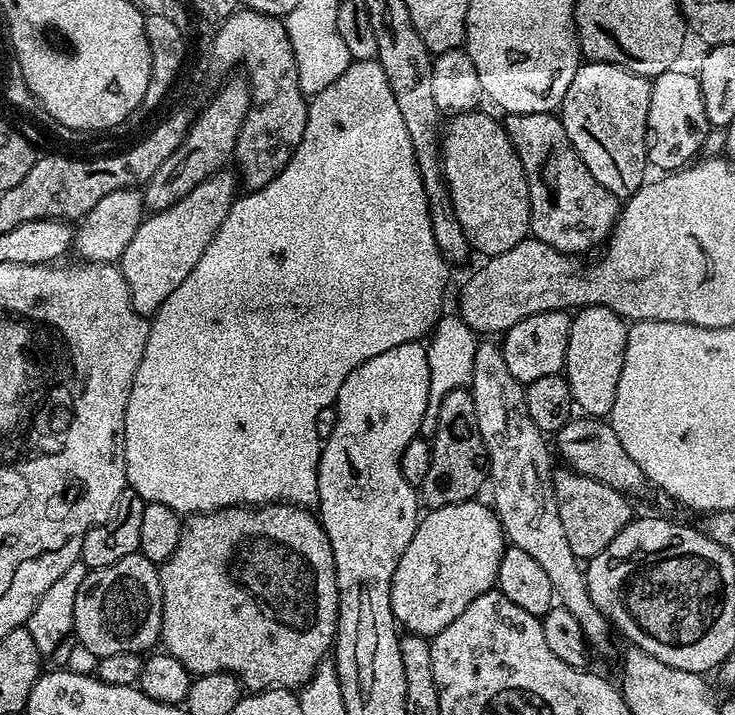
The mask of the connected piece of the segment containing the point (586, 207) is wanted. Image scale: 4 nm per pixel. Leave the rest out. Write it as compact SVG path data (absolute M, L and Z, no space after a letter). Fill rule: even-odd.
M514 112L505 115L502 123L528 179L531 235L546 242L546 246L569 254L584 254L580 252L595 244L603 245L612 235L622 207L621 201L588 173L570 138L566 138L559 115Z

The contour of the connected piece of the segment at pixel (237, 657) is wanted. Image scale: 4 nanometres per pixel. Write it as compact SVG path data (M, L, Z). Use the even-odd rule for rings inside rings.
M269 502L256 507L237 506L220 508L217 512L199 512L197 516L187 517L182 523L182 534L178 538L178 546L174 546L174 554L159 565L160 585L162 586L162 626L159 643L163 651L169 652L193 677L219 672L231 672L242 681L245 689L252 692L265 692L268 688L287 688L299 690L308 683L316 672L316 667L325 663L327 654L336 639L336 620L340 617L338 602L338 586L336 585L336 567L334 566L334 550L326 530L319 519L312 516L307 507L287 502Z

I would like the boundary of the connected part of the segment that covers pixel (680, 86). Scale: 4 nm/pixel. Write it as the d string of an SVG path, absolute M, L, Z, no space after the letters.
M664 72L652 80L650 114L648 115L648 164L661 173L675 172L701 155L710 127L706 106L702 102L700 77L688 72Z

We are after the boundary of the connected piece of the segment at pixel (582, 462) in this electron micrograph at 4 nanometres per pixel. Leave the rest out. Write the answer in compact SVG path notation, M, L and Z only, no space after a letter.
M573 418L560 432L555 433L555 451L565 465L586 478L594 478L616 492L633 494L646 488L644 469L628 451L621 436L614 434L611 423L600 418Z

